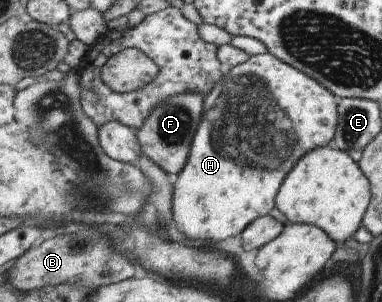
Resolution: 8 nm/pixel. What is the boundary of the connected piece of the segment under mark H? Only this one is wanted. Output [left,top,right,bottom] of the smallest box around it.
[171,52,336,243]

